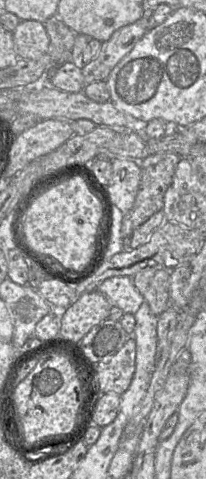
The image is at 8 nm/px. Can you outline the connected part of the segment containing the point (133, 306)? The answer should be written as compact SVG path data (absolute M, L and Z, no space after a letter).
M132 277L109 278L96 290L102 293L113 307L119 307L124 313L134 315L145 302L144 297L135 288Z

